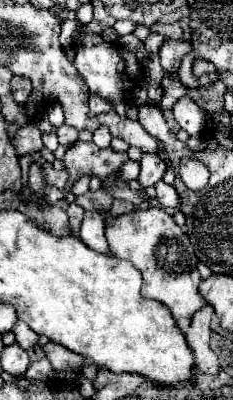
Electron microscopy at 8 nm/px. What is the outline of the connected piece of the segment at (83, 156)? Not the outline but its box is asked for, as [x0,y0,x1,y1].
[62,141,128,199]

